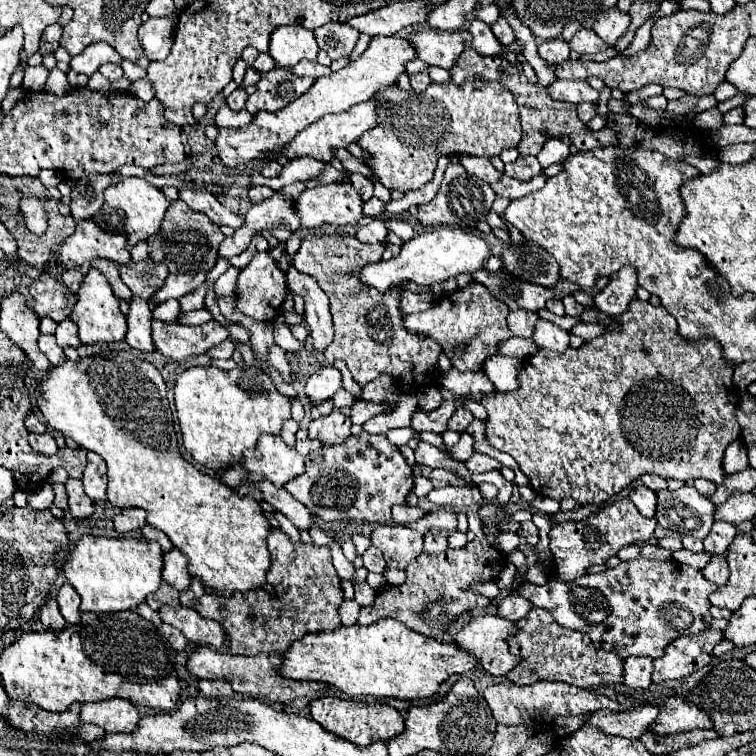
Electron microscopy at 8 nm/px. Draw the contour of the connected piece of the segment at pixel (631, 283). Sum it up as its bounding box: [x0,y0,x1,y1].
[595,265,637,315]

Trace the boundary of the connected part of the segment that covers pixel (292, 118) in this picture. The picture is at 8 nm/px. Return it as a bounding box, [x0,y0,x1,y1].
[215,35,417,167]

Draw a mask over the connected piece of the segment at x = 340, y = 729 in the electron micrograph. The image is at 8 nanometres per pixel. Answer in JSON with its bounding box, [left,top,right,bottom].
[309,697,403,745]

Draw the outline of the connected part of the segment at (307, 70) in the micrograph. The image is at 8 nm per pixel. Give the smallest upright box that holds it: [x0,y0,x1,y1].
[291,61,321,77]

